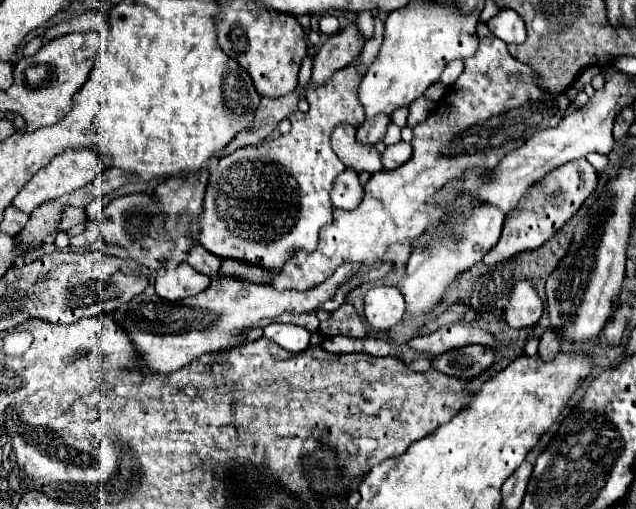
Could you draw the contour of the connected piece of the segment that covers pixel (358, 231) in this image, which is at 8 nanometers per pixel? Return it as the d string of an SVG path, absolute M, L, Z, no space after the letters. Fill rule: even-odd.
M479 23L477 35L479 49L473 57L463 61L463 75L445 95L447 107L433 111L413 129L411 159L393 171L375 173L365 185L365 197L357 209L335 209L335 221L319 235L317 249L313 253L299 249L279 271L275 281L279 291L313 289L331 277L339 265L359 263L359 271L337 289L333 299L321 305L321 311L333 313L345 303L351 289L383 279L393 269L391 263L383 261L383 255L391 245L421 237L439 219L439 209L433 207L437 189L467 169L495 167L501 157L519 149L535 131L555 127L561 121L569 105L567 95L539 91L535 73L527 69L527 65L515 61L509 55L507 45L491 35L485 23Z

